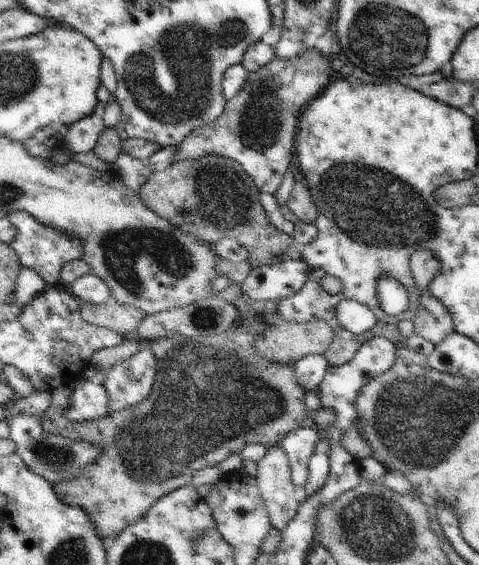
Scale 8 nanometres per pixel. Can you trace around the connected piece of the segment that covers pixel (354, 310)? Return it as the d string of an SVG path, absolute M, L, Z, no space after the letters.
M343 299L336 306L336 325L353 334L363 334L373 328L377 321L373 312L355 299Z

